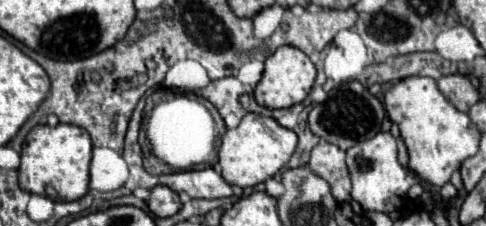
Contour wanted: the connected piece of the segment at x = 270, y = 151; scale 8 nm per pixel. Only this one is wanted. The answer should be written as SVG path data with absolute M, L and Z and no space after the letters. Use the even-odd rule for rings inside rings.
M248 112L240 124L228 130L222 136L222 146L218 150L218 164L222 168L222 178L228 184L236 184L240 188L252 188L268 178L272 178L292 156L296 148L296 134L284 126L280 126L274 118Z

